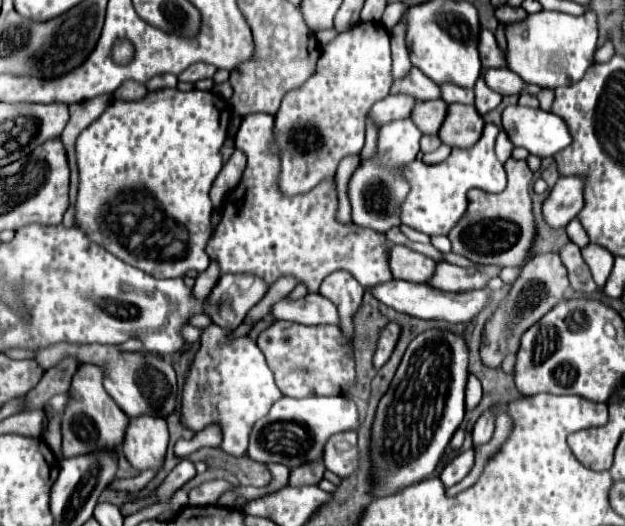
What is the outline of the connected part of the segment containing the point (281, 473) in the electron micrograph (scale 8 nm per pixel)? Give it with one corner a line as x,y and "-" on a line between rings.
270,464
268,470
272,472
272,482
268,484
268,492
274,492
278,488
282,488
284,484
288,486
288,476
290,476
290,468
284,464

